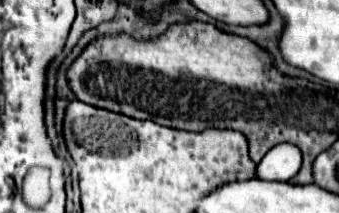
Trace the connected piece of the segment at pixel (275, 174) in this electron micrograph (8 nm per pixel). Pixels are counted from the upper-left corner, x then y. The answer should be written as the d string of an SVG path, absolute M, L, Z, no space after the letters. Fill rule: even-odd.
M291 143L275 145L257 165L255 177L269 181L289 181L301 167L301 151Z

